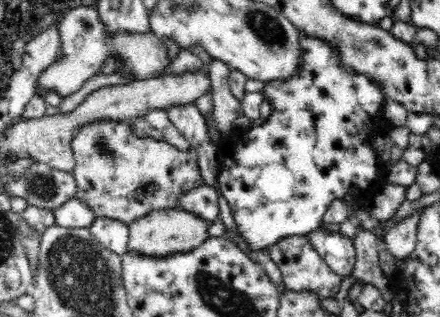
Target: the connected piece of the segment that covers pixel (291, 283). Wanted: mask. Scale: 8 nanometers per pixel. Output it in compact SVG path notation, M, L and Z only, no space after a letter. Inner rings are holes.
M291 236L281 240L278 244L273 244L269 248L271 260L276 263L276 266L282 273L283 282L286 285L286 290L291 291L310 291L313 296L319 300L333 298L340 290L343 276L336 274L326 261L321 257L321 254L313 247L309 236Z

